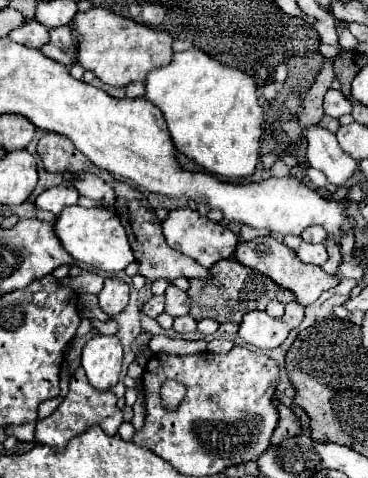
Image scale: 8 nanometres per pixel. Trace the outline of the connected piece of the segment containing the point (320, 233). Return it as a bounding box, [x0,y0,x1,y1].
[302,226,324,242]

